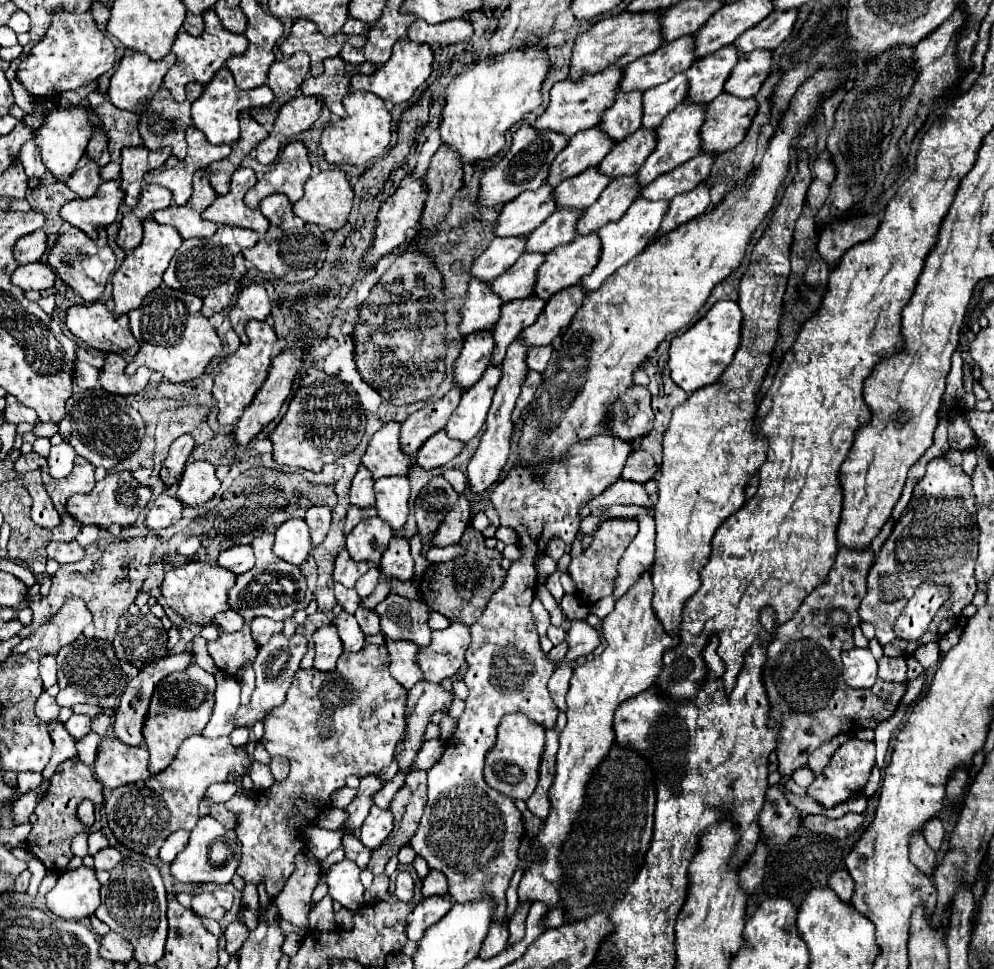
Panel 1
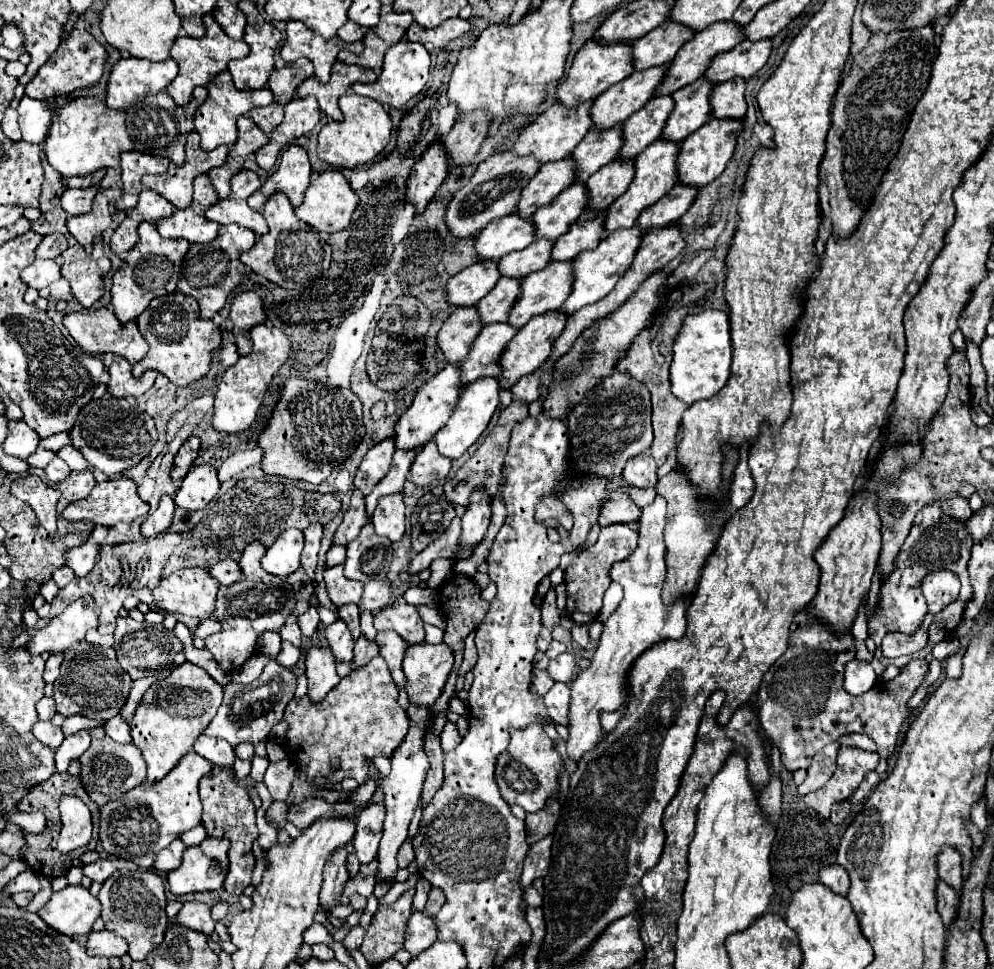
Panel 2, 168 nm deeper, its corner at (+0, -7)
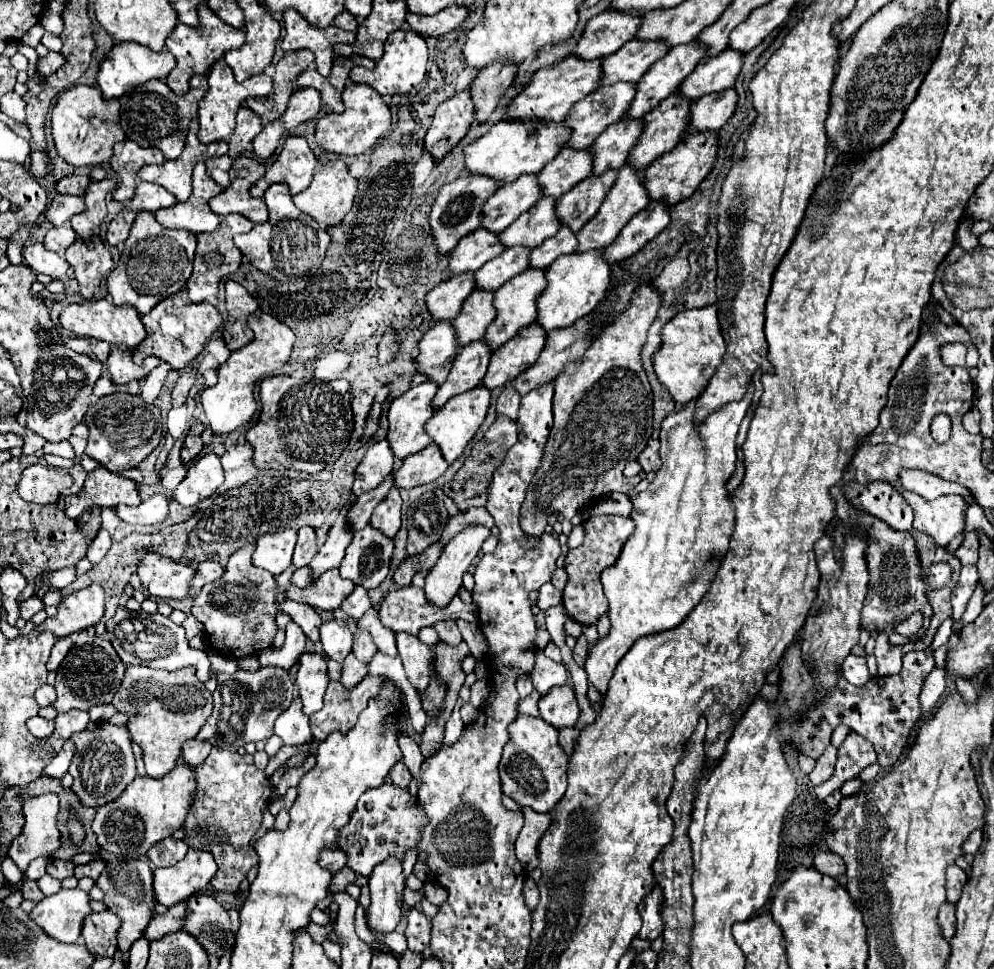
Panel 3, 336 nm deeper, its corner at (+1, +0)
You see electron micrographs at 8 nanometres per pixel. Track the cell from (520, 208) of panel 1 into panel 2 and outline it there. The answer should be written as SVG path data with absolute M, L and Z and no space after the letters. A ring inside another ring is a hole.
M518 214L504 216L490 222L476 242L476 250L484 260L500 260L512 250L526 248L536 238L536 228L530 220L524 220Z

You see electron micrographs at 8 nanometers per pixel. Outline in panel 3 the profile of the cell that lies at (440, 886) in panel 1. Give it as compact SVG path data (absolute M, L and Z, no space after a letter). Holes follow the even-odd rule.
M429 879L429 881L425 881L423 897L425 897L429 903L433 903L433 905L443 905L447 893L445 893L445 889L441 889L441 885L437 885L435 879Z

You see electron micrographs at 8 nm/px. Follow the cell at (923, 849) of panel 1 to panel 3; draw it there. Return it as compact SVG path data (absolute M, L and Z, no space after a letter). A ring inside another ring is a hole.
M943 903L939 909L939 915L937 915L937 921L939 921L943 939L949 941L956 932L955 904Z

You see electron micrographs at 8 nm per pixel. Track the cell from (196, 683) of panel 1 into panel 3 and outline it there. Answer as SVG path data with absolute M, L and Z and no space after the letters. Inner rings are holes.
M145 665L127 667L121 687L113 697L113 707L127 715L127 729L133 743L143 751L143 763L149 777L167 775L181 757L181 745L197 737L201 725L213 711L211 693L197 679L195 667L183 667L177 671L161 671Z

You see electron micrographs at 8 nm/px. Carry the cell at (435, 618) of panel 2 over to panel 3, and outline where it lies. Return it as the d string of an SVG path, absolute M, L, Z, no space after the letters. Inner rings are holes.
M439 621L439 623L435 625L435 631L439 633L439 639L443 639L445 643L449 643L449 645L453 645L453 647L457 647L459 641L463 641L463 637L461 637L455 621Z

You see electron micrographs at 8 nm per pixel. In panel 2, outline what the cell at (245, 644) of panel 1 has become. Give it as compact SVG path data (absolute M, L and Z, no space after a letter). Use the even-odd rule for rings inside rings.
M252 542L240 558L242 582L218 590L214 618L222 622L222 632L208 636L206 648L226 674L238 670L256 652L256 638L264 630L280 630L296 606L294 590L286 590L286 580L262 570L260 560L264 554L266 546Z

